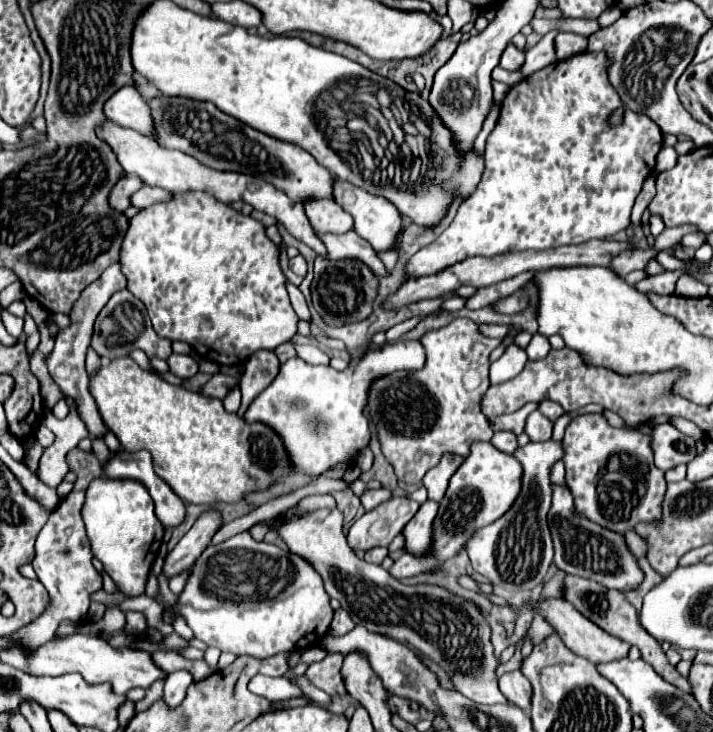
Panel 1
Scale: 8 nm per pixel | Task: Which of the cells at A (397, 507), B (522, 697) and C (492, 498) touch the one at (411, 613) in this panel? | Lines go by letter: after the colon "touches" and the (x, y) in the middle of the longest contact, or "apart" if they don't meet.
A: touches (349, 544)
B: touches (502, 692)
C: touches (393, 576)

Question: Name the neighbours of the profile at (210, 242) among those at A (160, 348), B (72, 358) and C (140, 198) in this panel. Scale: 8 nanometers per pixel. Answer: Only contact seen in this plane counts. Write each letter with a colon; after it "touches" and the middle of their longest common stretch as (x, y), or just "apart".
A: touches (148, 316)
B: touches (123, 273)
C: touches (157, 202)

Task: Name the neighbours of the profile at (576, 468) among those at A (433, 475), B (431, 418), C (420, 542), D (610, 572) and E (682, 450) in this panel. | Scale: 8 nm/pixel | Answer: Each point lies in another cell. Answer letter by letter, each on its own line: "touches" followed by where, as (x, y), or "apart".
A: apart
B: apart
C: apart
D: touches (589, 518)
E: touches (653, 457)

